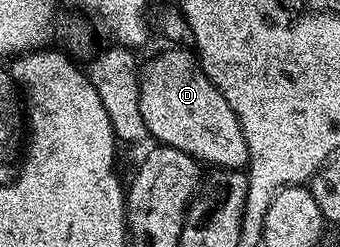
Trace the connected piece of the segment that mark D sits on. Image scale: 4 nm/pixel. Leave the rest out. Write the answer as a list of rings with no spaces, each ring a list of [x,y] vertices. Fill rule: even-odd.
[[[182,46],[167,49],[152,57],[138,77],[140,112],[149,135],[159,145],[180,150],[203,165],[214,164],[210,166],[218,170],[245,169],[250,155],[232,106],[206,76],[193,51],[185,52]]]

